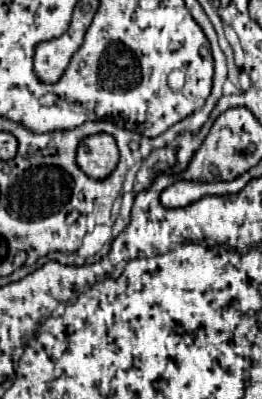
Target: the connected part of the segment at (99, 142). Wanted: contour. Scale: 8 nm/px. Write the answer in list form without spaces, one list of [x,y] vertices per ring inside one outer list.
[[[95,134],[85,138],[77,148],[79,168],[95,180],[107,178],[119,162],[119,150],[115,138],[109,134]]]

